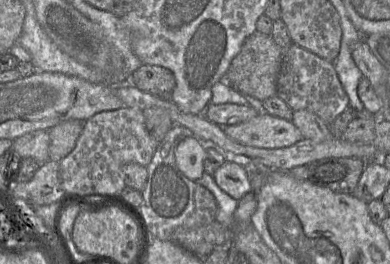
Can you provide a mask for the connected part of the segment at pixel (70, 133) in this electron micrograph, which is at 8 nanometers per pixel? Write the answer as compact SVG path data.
M67 120L48 131L50 136L49 160L60 162L74 149L83 130L84 122L81 120Z

